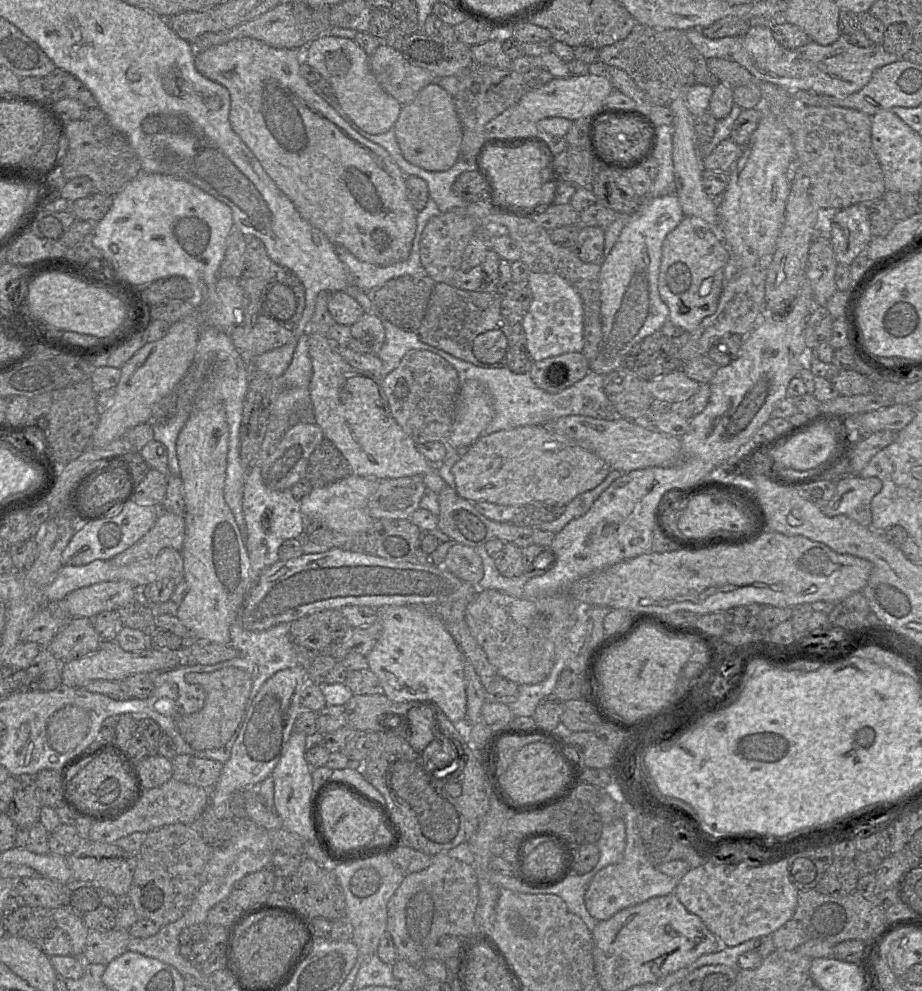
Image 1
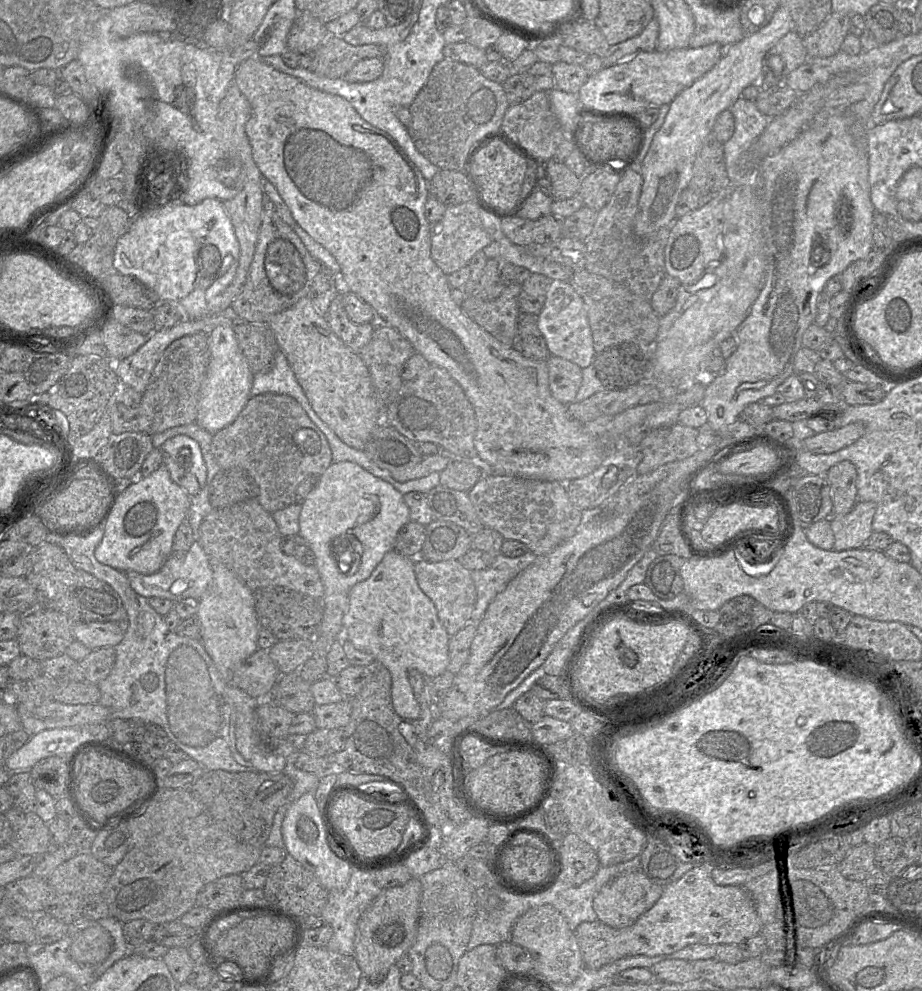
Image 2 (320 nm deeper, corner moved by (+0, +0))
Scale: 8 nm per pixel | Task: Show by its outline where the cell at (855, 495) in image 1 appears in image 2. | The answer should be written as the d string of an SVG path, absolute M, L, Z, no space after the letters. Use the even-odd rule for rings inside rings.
M858 501L847 514L830 517L834 534L833 550L843 551L864 547L864 543L873 533L872 521L876 510L876 503Z

